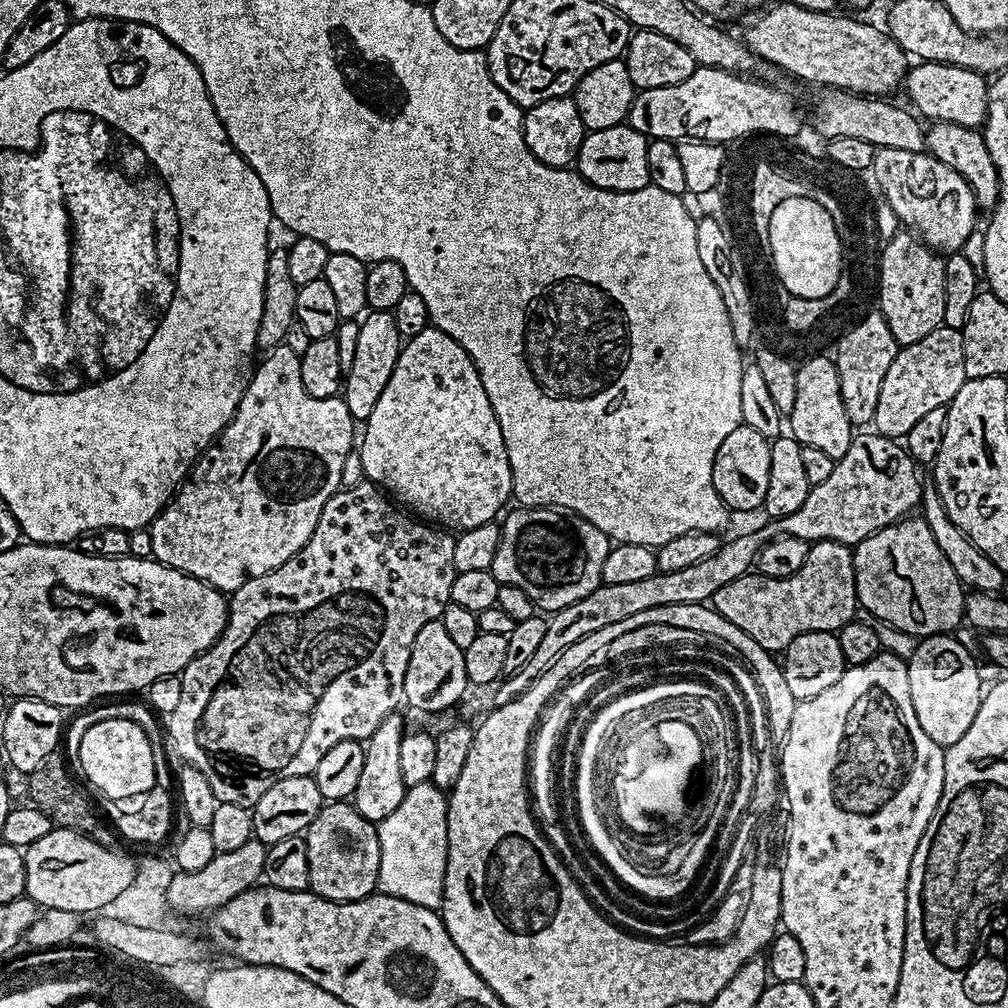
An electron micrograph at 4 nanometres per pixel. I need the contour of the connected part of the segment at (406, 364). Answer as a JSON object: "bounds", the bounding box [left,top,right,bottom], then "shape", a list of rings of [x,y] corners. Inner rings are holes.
{"bounds":[342,326,512,530],"shape":[[[430,326],[401,347],[394,374],[390,374],[382,398],[374,402],[374,410],[363,425],[358,451],[347,455],[342,466],[343,487],[360,484],[366,477],[385,493],[396,492],[395,499],[417,517],[448,530],[491,524],[501,515],[500,507],[509,502],[512,475],[502,426],[498,426],[494,406],[486,398],[486,386],[482,386],[470,354],[450,334]]]}

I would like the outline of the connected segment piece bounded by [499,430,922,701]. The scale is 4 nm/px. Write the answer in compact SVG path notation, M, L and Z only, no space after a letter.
M875 430L857 431L846 454L831 467L833 468L817 484L815 481L809 487L806 502L802 502L802 506L798 506L794 514L773 519L765 528L744 532L733 540L725 539L719 550L710 554L710 558L705 561L698 562L695 566L686 566L683 570L658 570L650 578L641 578L639 582L602 582L593 592L586 594L586 598L578 598L578 602L570 602L570 606L551 613L546 635L542 637L538 651L529 658L526 666L511 673L499 685L499 699L510 700L526 691L534 678L545 672L554 658L558 658L558 654L566 650L566 646L578 642L578 638L586 638L586 634L594 634L594 630L603 630L613 622L623 622L633 614L654 610L654 606L678 606L678 602L703 604L711 601L711 596L718 595L723 588L725 591L738 577L749 575L760 551L777 536L793 536L809 542L833 540L854 546L870 538L870 534L895 524L897 520L905 519L911 513L908 511L921 503L922 481L916 473L918 465L907 447L891 436L881 436Z

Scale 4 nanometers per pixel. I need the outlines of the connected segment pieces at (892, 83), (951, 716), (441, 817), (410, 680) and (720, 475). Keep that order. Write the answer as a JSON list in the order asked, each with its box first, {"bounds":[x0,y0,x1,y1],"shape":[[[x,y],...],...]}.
[{"bounds":[742,2,910,98],"shape":[[[795,2],[766,8],[753,11],[745,19],[749,20],[744,24],[742,39],[753,54],[762,57],[765,62],[772,65],[773,69],[785,68],[790,75],[797,76],[808,84],[825,84],[823,87],[828,90],[855,92],[873,98],[887,97],[892,94],[888,92],[905,83],[910,67],[910,56],[883,27],[880,29],[872,24],[863,24],[852,16],[836,16],[835,11],[806,10]]]},{"bounds":[907,634,982,746],"shape":[[[952,634],[942,636],[926,636],[919,641],[920,644],[913,650],[912,656],[907,657],[908,673],[910,674],[910,702],[914,702],[914,714],[918,714],[918,723],[922,730],[934,738],[942,746],[958,742],[966,730],[970,730],[970,722],[980,709],[982,687],[980,688],[980,672],[976,669],[976,660],[956,641]]]},{"bounds":[376,782,448,909],"shape":[[[431,782],[407,789],[402,802],[398,802],[398,810],[379,821],[376,833],[380,843],[379,891],[394,898],[406,898],[406,902],[414,902],[414,906],[439,909],[444,897],[448,857],[448,797],[445,789],[435,788]]]},{"bounds":[404,619,469,712],"shape":[[[443,619],[426,622],[426,626],[418,630],[418,638],[414,638],[410,666],[406,666],[404,698],[407,707],[417,708],[420,712],[444,712],[454,707],[469,688],[464,650],[446,635]]]},{"bounds":[712,423,772,513],"shape":[[[740,423],[736,430],[728,435],[718,446],[718,454],[714,458],[714,470],[712,471],[712,485],[714,490],[722,498],[724,505],[733,513],[752,512],[763,509],[766,498],[766,486],[770,486],[770,450],[772,445],[769,437],[758,434],[758,430],[750,430],[750,426]]]}]

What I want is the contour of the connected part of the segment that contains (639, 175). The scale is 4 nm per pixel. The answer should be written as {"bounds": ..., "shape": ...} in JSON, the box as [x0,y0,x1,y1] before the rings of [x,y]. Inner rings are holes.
{"bounds":[575,122,650,192],"shape":[[[626,122],[606,130],[594,130],[585,135],[575,167],[581,176],[594,186],[611,192],[633,192],[649,187],[650,169],[646,166],[648,137]]]}

